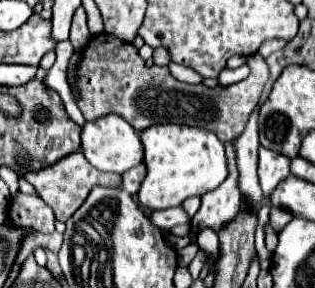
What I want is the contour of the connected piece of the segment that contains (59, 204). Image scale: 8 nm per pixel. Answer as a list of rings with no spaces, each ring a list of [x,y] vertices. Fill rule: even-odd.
[[[74,152],[66,158],[62,158],[60,162],[44,168],[44,170],[38,170],[38,172],[30,172],[26,174],[26,180],[40,192],[42,200],[54,210],[56,214],[56,220],[60,222],[66,222],[86,200],[86,196],[90,194],[90,190],[94,186],[114,186],[118,188],[118,184],[122,184],[122,176],[118,174],[110,174],[110,172],[102,172],[102,170],[96,170],[88,160],[86,156],[82,156],[82,152]]]

